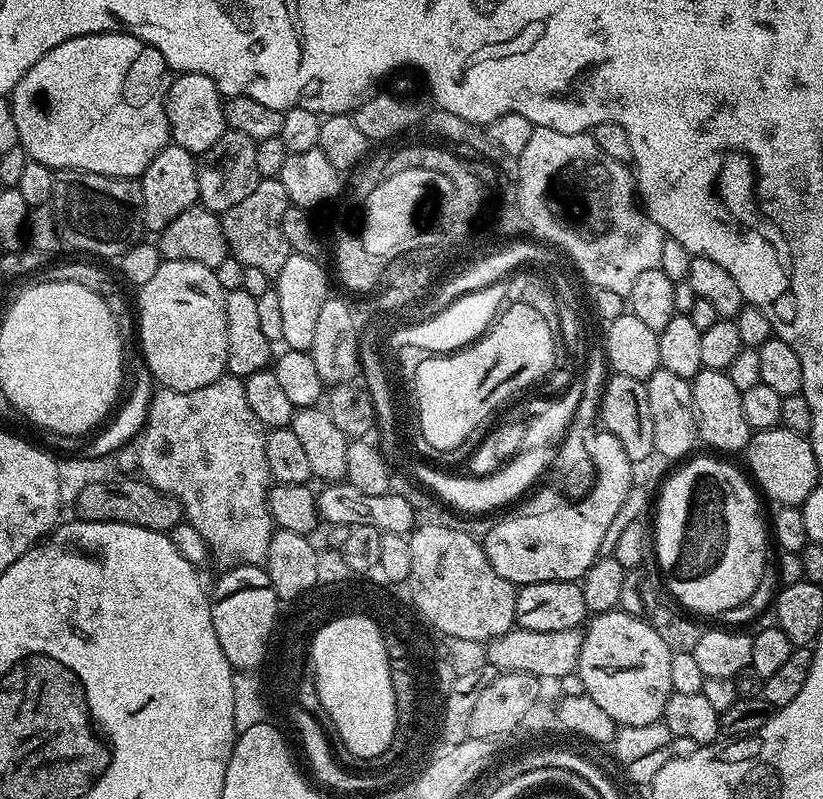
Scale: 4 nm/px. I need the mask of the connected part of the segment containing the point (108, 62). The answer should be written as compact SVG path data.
M95 32L85 36L75 36L42 54L26 74L13 86L10 93L12 109L14 110L14 123L18 125L19 147L28 153L29 160L37 160L53 170L75 170L78 172L93 172L94 174L106 174L107 176L126 176L139 178L143 176L146 166L157 154L170 142L168 130L168 115L164 109L166 95L166 79L164 72L169 71L168 63L162 58L162 54L154 46L143 44L137 36L129 36L127 32Z

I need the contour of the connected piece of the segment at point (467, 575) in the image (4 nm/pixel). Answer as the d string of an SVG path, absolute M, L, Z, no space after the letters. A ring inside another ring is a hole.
M423 524L413 528L408 536L410 574L406 586L415 589L430 622L445 632L473 639L489 634L498 638L511 632L516 624L518 588L490 566L483 543L448 524Z

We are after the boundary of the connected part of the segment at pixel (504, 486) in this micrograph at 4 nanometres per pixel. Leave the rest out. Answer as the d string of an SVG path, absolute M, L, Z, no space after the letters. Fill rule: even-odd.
M551 447L544 449L532 449L519 451L507 463L501 465L496 472L489 476L447 476L428 464L420 464L416 468L416 476L432 492L437 492L446 503L460 512L492 512L511 500L516 500L544 471L548 463L554 460L554 452Z

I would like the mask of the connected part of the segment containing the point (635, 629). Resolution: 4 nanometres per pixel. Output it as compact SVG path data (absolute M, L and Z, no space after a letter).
M617 610L593 615L591 619L587 621L586 627L583 629L583 634L584 641L582 642L582 654L580 655L580 667L578 671L584 683L585 693L590 698L594 698L594 702L598 702L598 706L602 706L602 710L606 710L606 714L610 714L610 718L614 718L617 725L646 726L647 724L657 723L657 721L663 717L666 702L673 694L672 687L670 686L670 658L673 652L668 649L666 642L662 642L662 637L659 636L658 630L654 630L647 619L639 616L631 616L630 614Z

